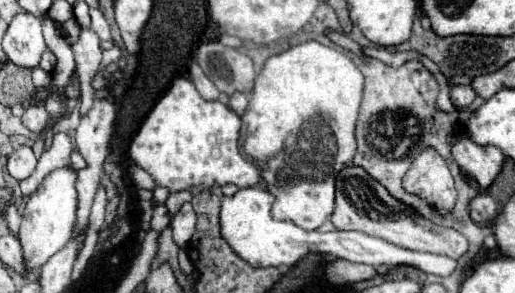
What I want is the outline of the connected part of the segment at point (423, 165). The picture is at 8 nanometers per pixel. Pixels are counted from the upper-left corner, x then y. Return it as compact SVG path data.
M424 149L410 165L402 181L408 193L426 199L440 215L448 215L456 203L456 187L448 163L432 149Z

